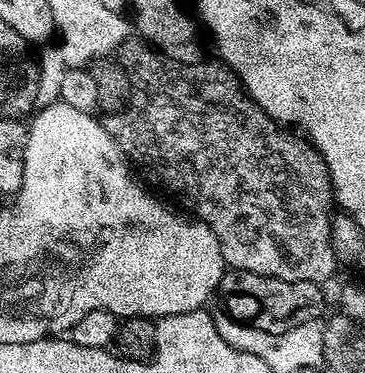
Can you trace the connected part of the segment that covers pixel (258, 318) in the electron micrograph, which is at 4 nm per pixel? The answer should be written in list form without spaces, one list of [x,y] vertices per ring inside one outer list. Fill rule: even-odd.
[[[227,269],[222,275],[216,295],[217,298],[222,298],[222,303],[226,306],[223,307],[225,314],[231,319],[273,335],[321,320],[327,300],[324,293],[316,293],[316,289],[312,289],[312,283],[289,283],[283,279],[233,269]]]

